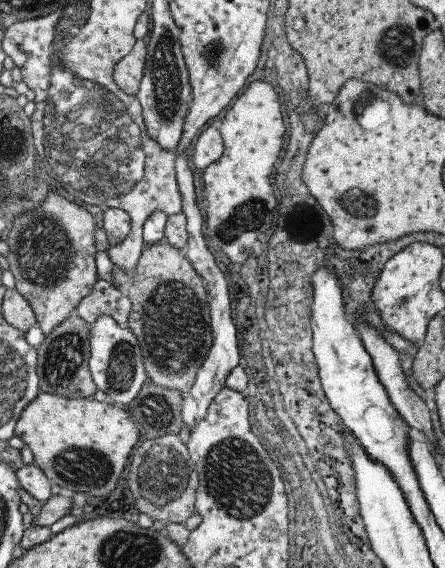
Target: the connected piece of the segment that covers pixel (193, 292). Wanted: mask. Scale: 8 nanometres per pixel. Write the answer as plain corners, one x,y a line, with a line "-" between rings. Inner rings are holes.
167,242
144,244
135,264
132,284
125,293
131,302
128,329
139,344
147,379
156,386
178,390
186,396
212,340
203,280
172,245

